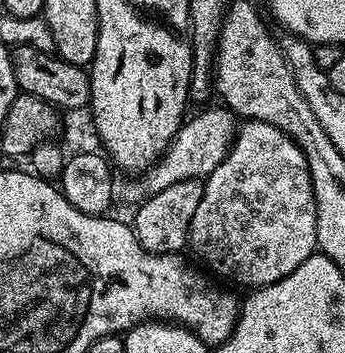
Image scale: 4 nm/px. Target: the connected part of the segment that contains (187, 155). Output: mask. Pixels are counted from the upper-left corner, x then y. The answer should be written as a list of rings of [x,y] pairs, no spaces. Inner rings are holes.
[[[219,108],[208,109],[197,117],[189,116],[181,124],[180,130],[176,132],[176,138],[169,143],[167,151],[161,155],[156,164],[144,170],[139,179],[128,179],[124,185],[125,199],[140,203],[153,197],[158,191],[166,191],[166,187],[182,179],[207,178],[208,174],[214,171],[214,167],[222,163],[222,159],[232,148],[232,138],[235,137],[238,128],[237,118],[227,108]]]

